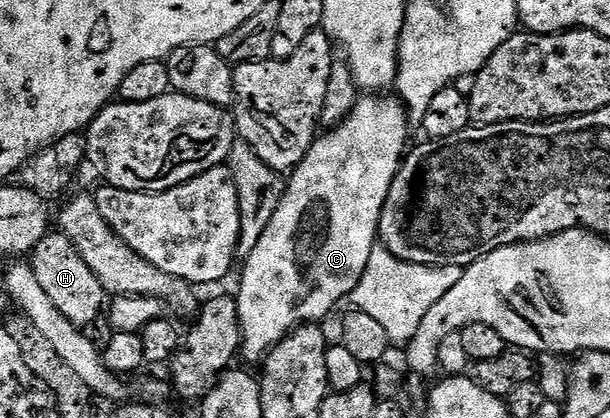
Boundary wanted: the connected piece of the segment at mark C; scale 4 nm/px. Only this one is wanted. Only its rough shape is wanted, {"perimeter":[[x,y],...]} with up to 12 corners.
{"perimeter":[[392,93],[312,140],[243,260],[243,358],[326,318],[409,146]]}

